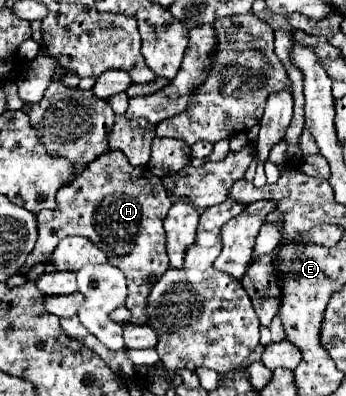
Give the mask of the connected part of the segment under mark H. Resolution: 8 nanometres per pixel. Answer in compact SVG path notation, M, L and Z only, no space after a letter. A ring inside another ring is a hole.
M118 149L102 153L88 165L70 185L62 187L56 195L56 209L46 209L38 217L38 241L32 253L28 255L26 265L20 267L20 273L26 273L28 267L50 259L52 249L60 239L68 235L84 235L108 257L108 263L118 267L128 281L128 299L126 307L132 317L130 323L144 325L146 315L146 297L152 285L168 269L166 237L162 221L172 207L172 201L164 189L160 177L156 177L146 167L134 167L128 163L126 155Z

